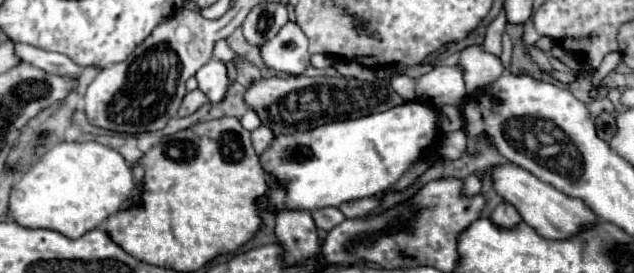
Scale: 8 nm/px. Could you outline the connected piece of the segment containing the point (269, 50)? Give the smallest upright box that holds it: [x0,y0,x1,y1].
[260,23,310,75]

